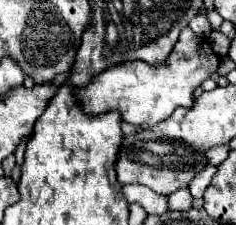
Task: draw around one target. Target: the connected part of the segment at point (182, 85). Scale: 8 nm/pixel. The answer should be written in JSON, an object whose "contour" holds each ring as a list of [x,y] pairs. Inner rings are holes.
{"contour":[[[183,28],[177,44],[163,64],[151,66],[141,60],[121,62],[91,78],[89,86],[77,90],[75,96],[85,114],[105,114],[115,110],[121,114],[123,122],[153,128],[157,122],[169,118],[175,108],[193,106],[195,88],[201,86],[201,82],[207,80],[209,74],[217,70],[217,66],[219,56],[211,50],[211,44],[203,38],[197,38],[191,28]]]}

